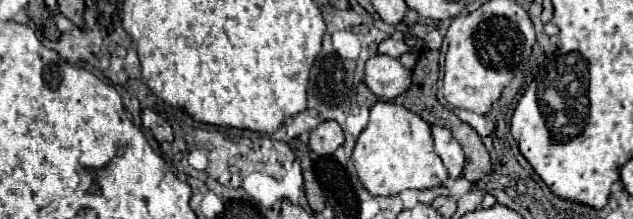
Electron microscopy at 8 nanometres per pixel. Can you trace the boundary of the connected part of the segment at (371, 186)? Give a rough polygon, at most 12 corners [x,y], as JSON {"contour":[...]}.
{"contour":[[391,102],[371,108],[353,164],[373,196],[449,178],[429,124]]}

